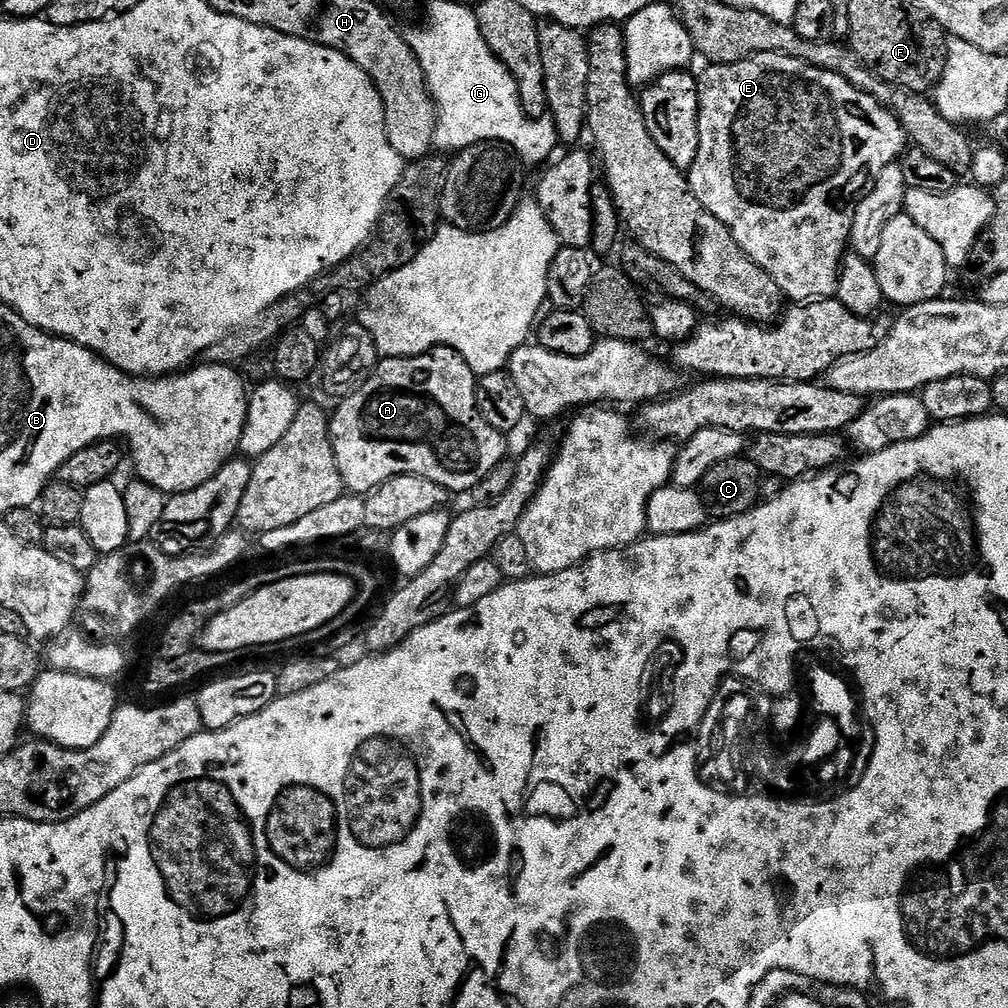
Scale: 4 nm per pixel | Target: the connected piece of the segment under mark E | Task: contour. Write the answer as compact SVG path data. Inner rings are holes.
M780 52L758 54L737 64L712 64L705 70L704 77L702 75L699 77L698 83L700 85L700 117L698 118L700 141L698 154L694 158L692 167L686 172L688 185L694 190L698 202L702 202L702 206L710 210L710 214L714 214L718 222L728 227L740 249L755 264L762 266L762 270L766 270L766 274L770 274L774 282L778 282L780 291L789 301L811 302L835 297L836 288L840 284L840 265L850 248L856 206L872 189L882 170L901 159L906 148L904 127L896 121L896 116L891 110L885 108L870 94L846 82L841 75L783 56Z

